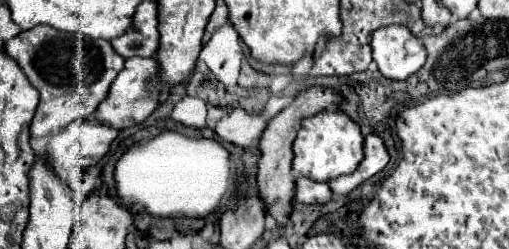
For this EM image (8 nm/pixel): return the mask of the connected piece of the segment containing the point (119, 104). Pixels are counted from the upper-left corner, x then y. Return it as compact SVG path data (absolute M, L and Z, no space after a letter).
M132 57L126 61L124 69L118 73L118 79L114 79L114 87L110 87L110 95L98 105L98 111L94 111L94 119L108 123L108 127L114 127L116 131L140 125L156 107L158 107L158 63L156 59L142 59Z

